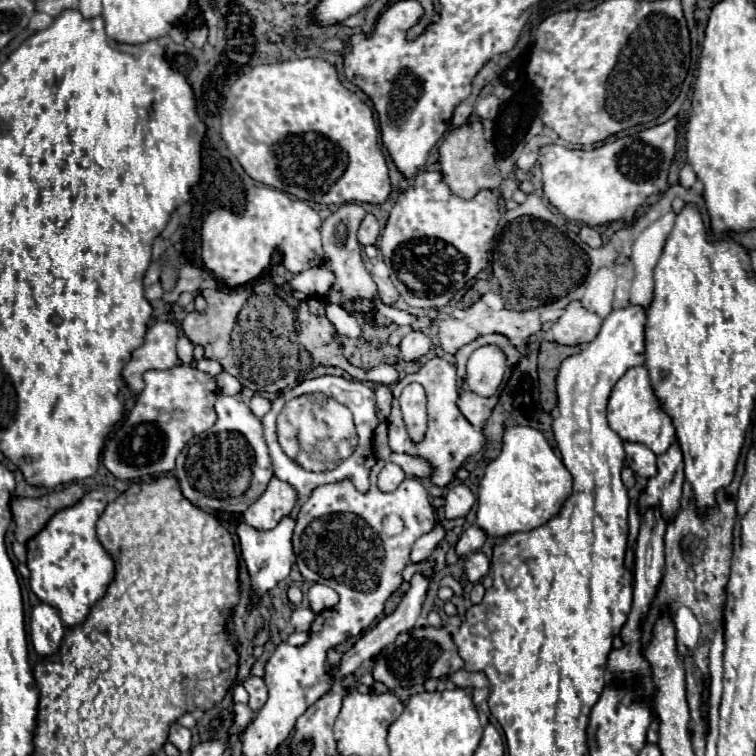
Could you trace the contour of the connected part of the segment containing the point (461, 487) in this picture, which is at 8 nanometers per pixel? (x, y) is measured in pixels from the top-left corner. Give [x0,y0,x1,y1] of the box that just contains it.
[444,484,474,520]

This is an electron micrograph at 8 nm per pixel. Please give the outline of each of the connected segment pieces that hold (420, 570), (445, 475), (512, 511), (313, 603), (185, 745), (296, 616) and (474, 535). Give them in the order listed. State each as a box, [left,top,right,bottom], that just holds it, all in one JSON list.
[[404,560,434,582],[388,358,486,486],[476,426,572,538],[308,584,338,614],[168,722,192,752],[292,608,314,632],[456,526,486,558]]

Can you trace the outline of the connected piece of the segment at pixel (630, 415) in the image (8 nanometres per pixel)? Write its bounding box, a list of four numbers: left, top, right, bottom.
[608,366,676,456]

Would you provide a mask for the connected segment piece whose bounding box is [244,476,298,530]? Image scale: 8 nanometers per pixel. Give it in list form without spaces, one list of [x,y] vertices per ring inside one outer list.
[[[274,476],[264,494],[244,512],[244,522],[258,530],[274,528],[280,522],[280,516],[290,514],[296,504],[296,496],[296,490],[288,482],[282,482]]]

